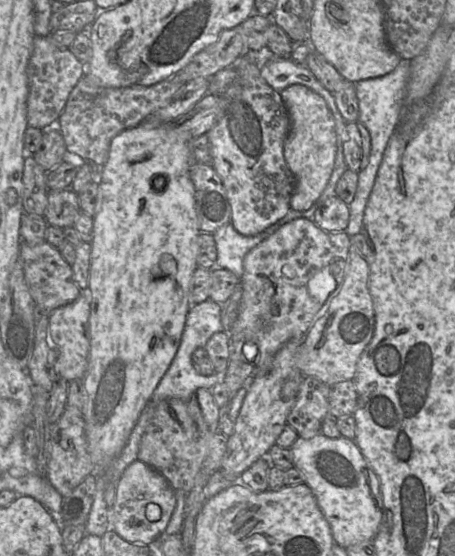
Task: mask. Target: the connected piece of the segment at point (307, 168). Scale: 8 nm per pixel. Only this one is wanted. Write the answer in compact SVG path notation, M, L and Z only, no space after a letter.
M291 85L281 92L288 111L291 128L284 144L284 158L295 178L290 208L307 211L319 199L332 175L337 153L335 121L325 100L303 85Z

